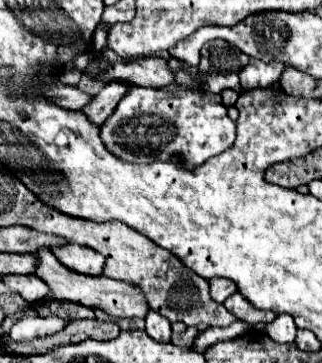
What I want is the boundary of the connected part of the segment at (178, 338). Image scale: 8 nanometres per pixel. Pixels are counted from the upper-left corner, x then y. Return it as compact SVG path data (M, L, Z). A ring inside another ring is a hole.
M188 327L183 333L173 333L171 336L171 343L181 347L191 347L191 342L199 334L199 330L196 327Z

